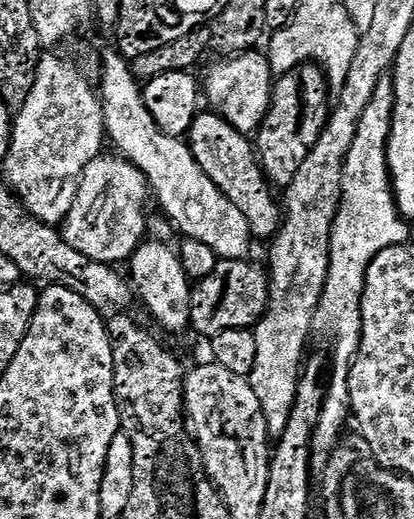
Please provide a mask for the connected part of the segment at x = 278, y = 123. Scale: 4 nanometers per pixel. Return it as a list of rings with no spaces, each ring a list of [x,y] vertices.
[[[303,65],[284,72],[272,86],[271,105],[255,135],[256,156],[263,174],[272,186],[275,184],[279,189],[286,189],[292,183],[315,140],[313,133],[303,133],[305,125],[300,121],[305,92]]]

